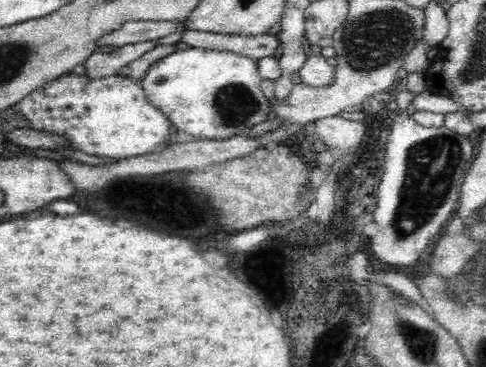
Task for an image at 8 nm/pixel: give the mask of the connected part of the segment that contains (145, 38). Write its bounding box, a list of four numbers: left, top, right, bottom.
[98,21,188,48]

